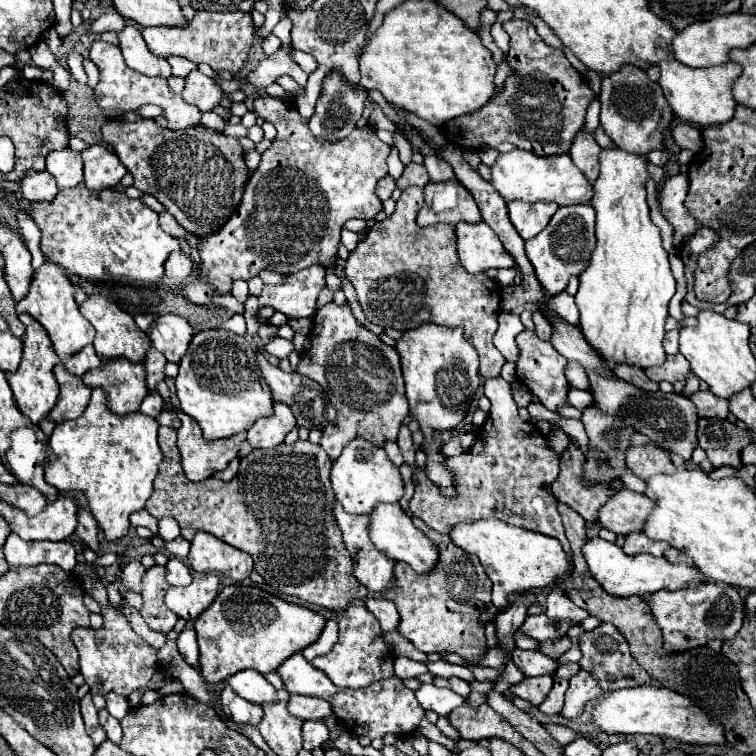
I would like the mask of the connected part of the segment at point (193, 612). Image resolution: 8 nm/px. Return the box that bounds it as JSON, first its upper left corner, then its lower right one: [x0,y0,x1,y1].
[165,574,219,620]

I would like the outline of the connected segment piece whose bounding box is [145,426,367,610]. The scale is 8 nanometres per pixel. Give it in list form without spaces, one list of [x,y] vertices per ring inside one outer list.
[[[159,428],[159,446],[165,458],[155,478],[155,492],[145,504],[145,510],[151,516],[175,518],[181,526],[181,536],[185,540],[193,540],[195,532],[205,530],[217,536],[219,540],[243,552],[249,552],[255,560],[255,570],[265,578],[267,584],[271,584],[281,594],[297,596],[303,602],[317,604],[329,610],[343,610],[351,602],[365,600],[367,588],[361,586],[353,576],[353,560],[343,544],[335,516],[331,514],[335,502],[335,494],[329,482],[331,460],[319,444],[313,444],[309,440],[297,440],[293,446],[279,444],[271,450],[253,450],[249,456],[241,458],[239,474],[229,482],[215,478],[207,478],[203,482],[189,482],[183,474],[175,428]]]

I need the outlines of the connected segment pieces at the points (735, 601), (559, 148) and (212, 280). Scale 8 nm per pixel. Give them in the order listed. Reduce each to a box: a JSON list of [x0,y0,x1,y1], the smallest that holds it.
[[649,582,745,652],[449,18,595,156],[199,96,391,292]]

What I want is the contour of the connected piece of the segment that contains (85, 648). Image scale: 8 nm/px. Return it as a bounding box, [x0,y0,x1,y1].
[71,582,161,696]

